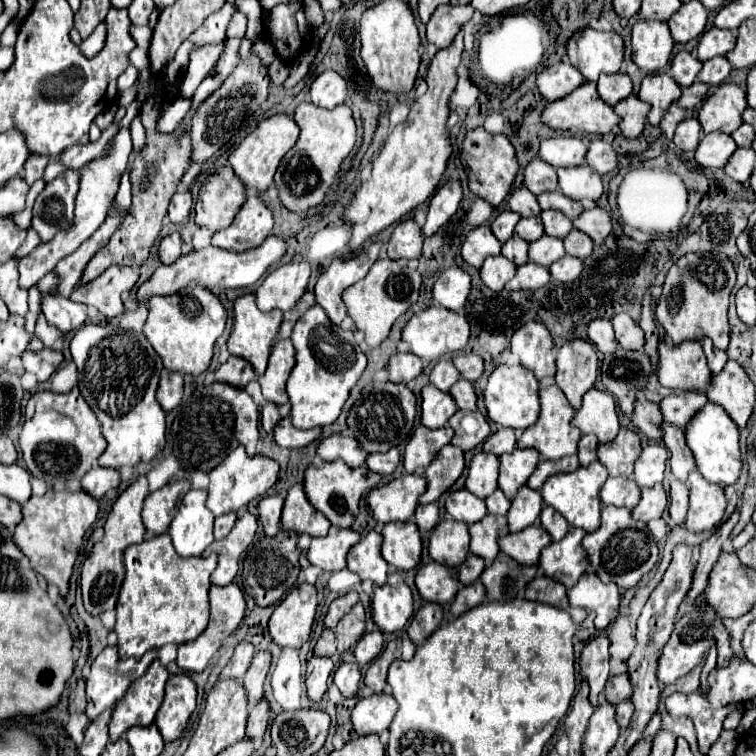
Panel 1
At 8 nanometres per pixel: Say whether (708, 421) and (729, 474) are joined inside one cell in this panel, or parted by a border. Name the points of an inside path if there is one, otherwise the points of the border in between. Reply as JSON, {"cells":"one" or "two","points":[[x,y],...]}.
{"cells":"one","points":[[719,447]]}

